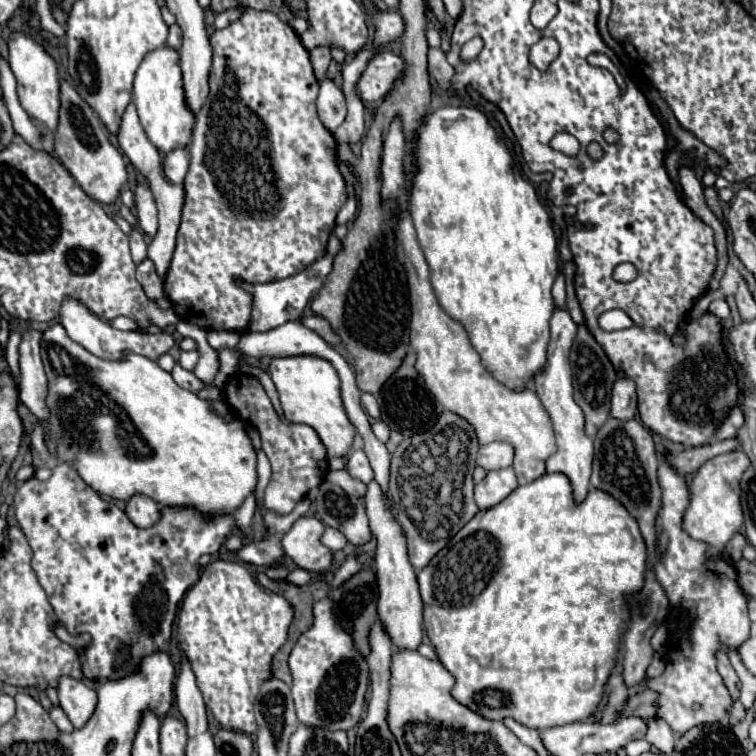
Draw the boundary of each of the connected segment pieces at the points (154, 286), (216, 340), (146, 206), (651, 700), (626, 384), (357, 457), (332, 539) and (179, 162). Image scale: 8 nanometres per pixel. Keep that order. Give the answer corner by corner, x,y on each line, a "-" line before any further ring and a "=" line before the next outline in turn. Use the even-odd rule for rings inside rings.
143,260
139,266
137,266
137,280
139,284
143,286
145,294
153,300
161,300
165,298
165,292
163,292
163,280
159,278
157,270
155,270
155,264
151,260
=
208,330
207,340
213,348
233,349
239,342
240,335
234,331
=
137,184
137,190
135,190
135,208
137,208
137,224
139,224
141,232
153,238
155,230
159,228
159,224
157,224
155,198
153,198
149,186
=
639,690
637,694
633,694
629,698
627,708
623,710
623,716
641,716
641,718
653,718
659,710
657,706
657,698
659,694
655,694
653,690
=
617,378
611,394
611,416
631,420
637,414
637,392
629,378
=
355,450
349,454
347,458
347,472
351,478
363,482
363,484
369,484
373,480
373,470
371,470
371,464
365,456
363,450
=
327,526
325,532
323,532
323,536
321,536
321,542
323,542
331,552
337,552
337,550
343,550
343,548
345,548
347,538
345,538
339,530
=
179,148
173,150
165,156
165,176
167,180
171,180
173,184
183,184
183,178
187,174
187,166
189,166
189,150
187,148

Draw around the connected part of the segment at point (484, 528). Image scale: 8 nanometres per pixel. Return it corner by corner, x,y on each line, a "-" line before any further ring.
545,474
525,486
519,486
497,506
479,510
449,540
449,544
441,552
437,552
431,558
431,562
417,574
421,598
427,608
427,616
423,614
427,636
435,646
439,662
455,676
455,686
451,690
451,696
459,704
467,706
469,710
473,710
475,714
487,720
513,718
519,724
535,730
587,720
601,702
603,688
607,684
611,668
617,664
621,636
629,620
625,594
633,594
643,586
643,564
645,564
645,542
637,528
637,522
627,514
627,510
615,498
611,498
601,490
591,490
583,504
575,504
573,490
565,474

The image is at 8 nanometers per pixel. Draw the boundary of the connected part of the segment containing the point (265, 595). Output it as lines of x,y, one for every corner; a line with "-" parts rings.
215,560
205,566
199,582
187,592
177,624
179,644
193,666
205,706
211,710
213,718
223,728
245,734
253,734
257,730
253,716
253,702
259,692
259,686
267,678
271,678
271,660
287,640
289,626
291,626
291,604
281,594
265,592
243,568
243,564
231,560

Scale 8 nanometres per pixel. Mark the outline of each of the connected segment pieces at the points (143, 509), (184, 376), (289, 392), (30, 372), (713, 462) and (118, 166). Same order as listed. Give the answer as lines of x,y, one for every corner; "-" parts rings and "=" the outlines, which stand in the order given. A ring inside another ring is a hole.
133,494
125,504
125,512
139,528
147,528
159,520
159,504
145,494
=
175,364
175,368
173,368
171,376
173,376
173,380
175,380
181,388
185,388
185,390
197,392
197,390
201,390
201,388
203,388
203,382
201,382
193,372
185,370
181,364
=
309,354
271,358
269,374
279,392
285,418
291,422
301,422
315,428
329,456
347,456
355,436
355,428
351,426
345,414
345,408
339,396
339,376
331,366
331,362
=
27,326
21,330
21,344
19,344
19,368
21,368
21,378
19,378
19,398
21,402
43,422
45,426
45,420
49,416
49,410
45,406
45,396
47,396
47,378
45,378
45,372
43,372
43,364
41,364
41,356
39,356
39,340
41,340
41,332
=
741,450
721,454
721,456
711,458
709,462
705,462
689,484
689,506
683,516
683,530
691,538
707,544
709,558
721,556
729,538
743,524
743,512
741,512
741,504
739,504
739,478
749,464
751,462
749,462
747,454
743,454
=
61,80
61,108
59,108
59,128
55,132
55,152
61,164
69,170
75,182
101,204
113,204
121,186
127,182
127,170
123,156
109,142
107,130
91,110
91,106
79,96
75,86

